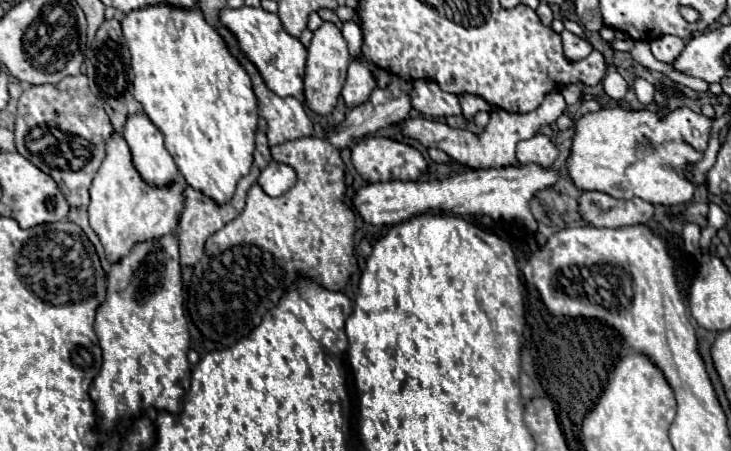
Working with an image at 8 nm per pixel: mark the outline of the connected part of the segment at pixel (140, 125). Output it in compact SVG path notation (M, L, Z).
M141 112L127 118L123 136L131 148L133 164L147 182L167 186L177 178L179 172L175 160L163 146L163 134L159 134L159 128L147 118L147 114Z

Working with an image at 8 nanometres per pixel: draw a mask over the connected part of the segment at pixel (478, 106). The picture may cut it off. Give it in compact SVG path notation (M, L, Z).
M459 94L459 104L461 104L461 112L463 112L463 120L471 122L473 116L477 112L483 112L483 110L491 110L491 104L475 94Z

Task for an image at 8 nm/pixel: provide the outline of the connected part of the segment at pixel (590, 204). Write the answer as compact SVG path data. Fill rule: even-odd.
M587 190L579 196L579 214L595 228L621 228L635 222L647 222L651 218L651 208L643 208L641 202L643 200L639 198L617 200L605 192Z

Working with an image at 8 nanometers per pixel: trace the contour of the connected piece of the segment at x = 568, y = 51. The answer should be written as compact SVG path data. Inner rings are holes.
M563 30L561 38L563 38L563 52L565 52L565 56L569 60L581 60L581 58L585 58L585 56L589 56L593 52L593 46L591 46L591 42L587 38L575 36L569 30Z

